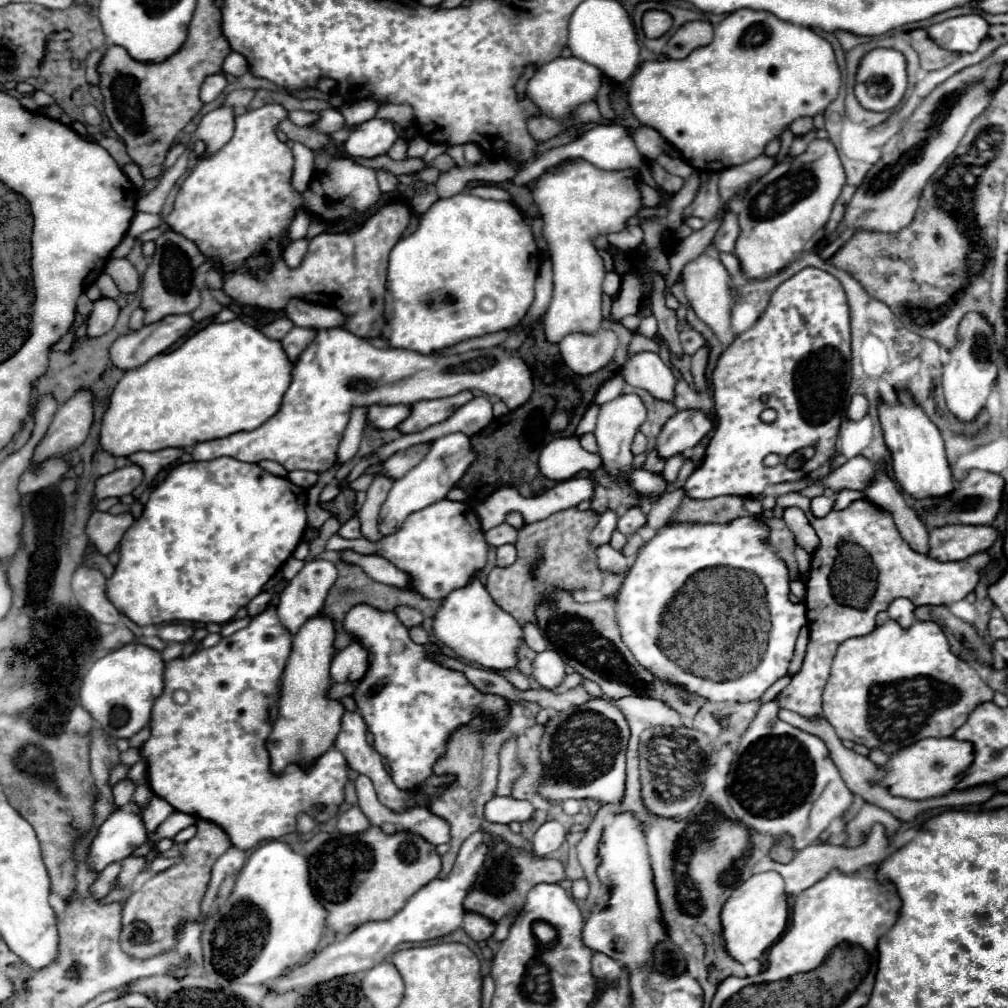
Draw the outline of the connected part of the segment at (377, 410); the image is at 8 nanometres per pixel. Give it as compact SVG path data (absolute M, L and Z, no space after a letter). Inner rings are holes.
M397 404L397 406L371 406L367 410L367 422L375 430L391 430L397 428L405 418L409 416L409 406Z

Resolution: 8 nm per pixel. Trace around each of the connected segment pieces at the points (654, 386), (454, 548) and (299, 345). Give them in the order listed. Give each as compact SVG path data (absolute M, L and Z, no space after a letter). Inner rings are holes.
M655 352L635 354L625 362L619 374L625 378L627 384L645 388L655 400L665 400L665 402L675 400L677 378Z
M447 498L413 512L395 534L385 536L381 542L373 544L365 538L347 540L335 534L329 538L325 550L353 550L357 554L379 552L391 564L407 572L411 588L425 598L449 596L453 590L467 586L487 564L487 542L479 528L479 518L465 502L453 502Z
M293 328L283 340L281 346L289 358L289 362L295 362L297 356L307 348L307 344L315 338L315 330L313 328Z

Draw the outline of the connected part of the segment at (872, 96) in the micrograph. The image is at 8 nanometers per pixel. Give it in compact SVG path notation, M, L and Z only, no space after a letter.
M875 48L861 58L857 76L855 76L855 96L859 104L873 112L885 112L897 106L907 88L907 72L905 72L905 56L897 50Z

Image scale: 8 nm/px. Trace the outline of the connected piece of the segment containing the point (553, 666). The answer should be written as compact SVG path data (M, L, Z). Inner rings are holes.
M539 652L533 662L533 678L547 690L557 688L565 678L565 664L557 652Z

